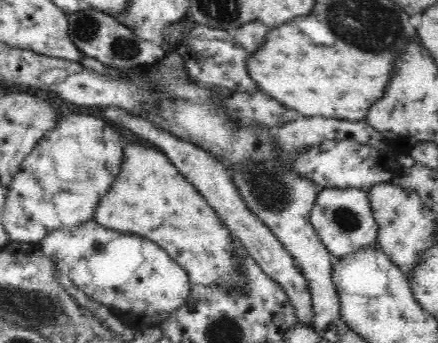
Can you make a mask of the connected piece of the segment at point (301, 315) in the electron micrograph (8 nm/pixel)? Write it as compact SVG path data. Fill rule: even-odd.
M105 106L101 114L127 130L135 132L143 142L164 152L167 158L177 167L177 170L203 195L207 204L214 208L216 214L222 219L226 227L232 232L232 236L240 241L247 250L248 254L253 257L257 264L267 273L267 276L273 278L277 284L282 286L283 291L289 296L297 317L303 324L314 324L315 313L313 313L313 302L311 291L309 291L308 281L300 270L294 258L287 253L282 242L271 232L271 229L256 214L253 214L245 204L243 197L236 189L230 173L227 168L213 153L197 147L191 141L185 141L180 133L173 134L167 129L163 129L146 120L134 111L128 111L118 107L109 108Z

